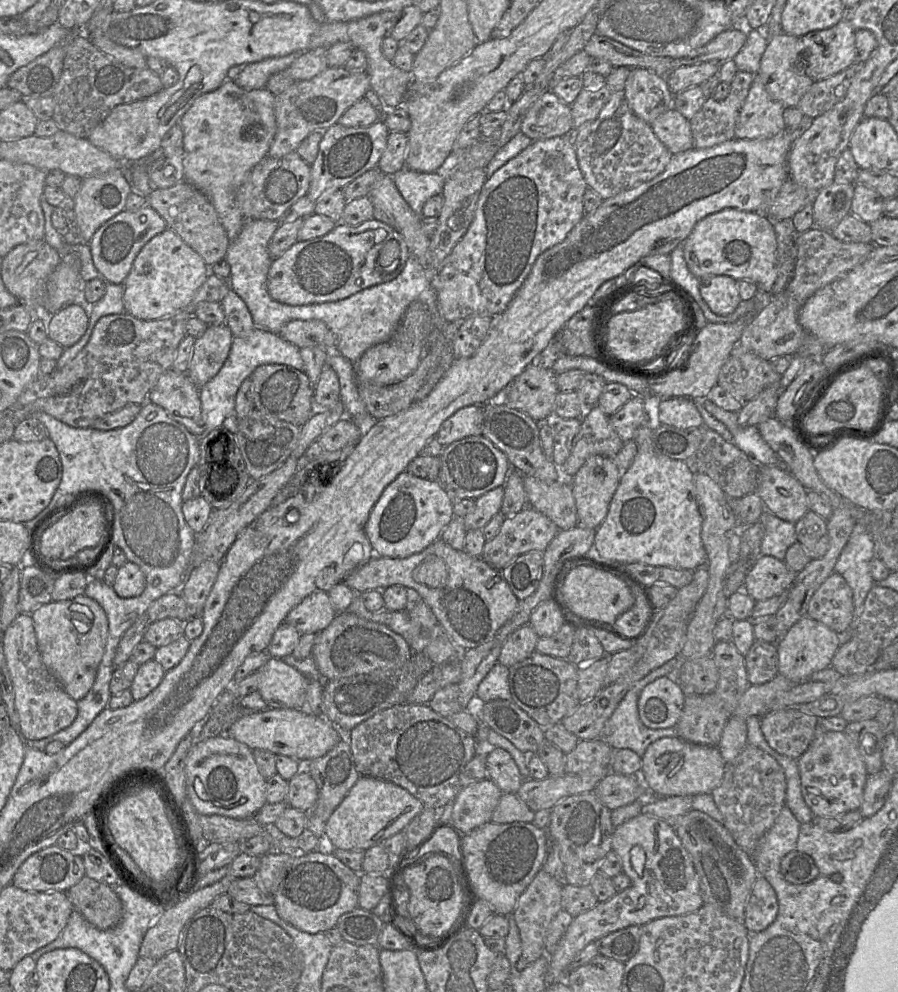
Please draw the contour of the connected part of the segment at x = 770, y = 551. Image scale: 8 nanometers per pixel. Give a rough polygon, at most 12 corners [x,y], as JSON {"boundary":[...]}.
{"boundary":[[764,511],[761,555],[784,561],[795,524]]}

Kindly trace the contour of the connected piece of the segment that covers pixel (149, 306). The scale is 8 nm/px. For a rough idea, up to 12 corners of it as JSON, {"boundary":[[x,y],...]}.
{"boundary":[[172,229],[151,238],[123,281],[126,313],[186,307],[210,267]]}

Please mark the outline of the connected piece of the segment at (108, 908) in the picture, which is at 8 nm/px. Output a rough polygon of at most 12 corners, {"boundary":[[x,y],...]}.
{"boundary":[[88,876],[66,891],[100,930],[122,919],[113,887]]}

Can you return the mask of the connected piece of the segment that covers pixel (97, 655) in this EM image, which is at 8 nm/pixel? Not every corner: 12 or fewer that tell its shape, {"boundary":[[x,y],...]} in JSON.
{"boundary":[[84,594],[31,612],[42,661],[65,692],[92,688],[108,635]]}

